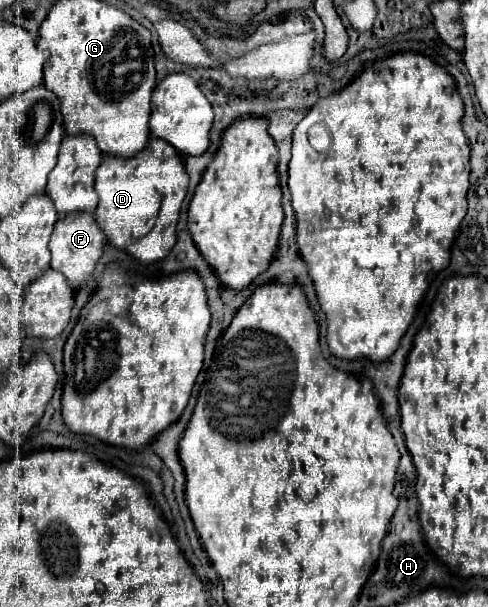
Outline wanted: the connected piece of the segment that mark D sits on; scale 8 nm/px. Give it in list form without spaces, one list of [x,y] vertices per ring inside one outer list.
[[[152,137],[134,159],[102,159],[96,171],[96,193],[100,195],[100,203],[94,211],[94,219],[106,233],[108,243],[112,243],[116,249],[126,251],[140,263],[160,261],[168,257],[170,249],[176,245],[176,225],[186,197],[186,187],[188,175],[182,157],[174,151],[174,147],[170,147],[170,143]]]

